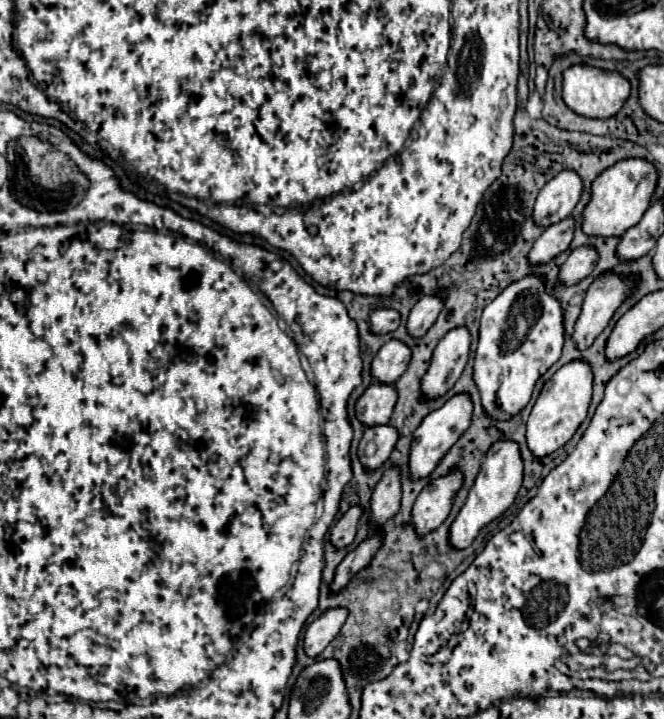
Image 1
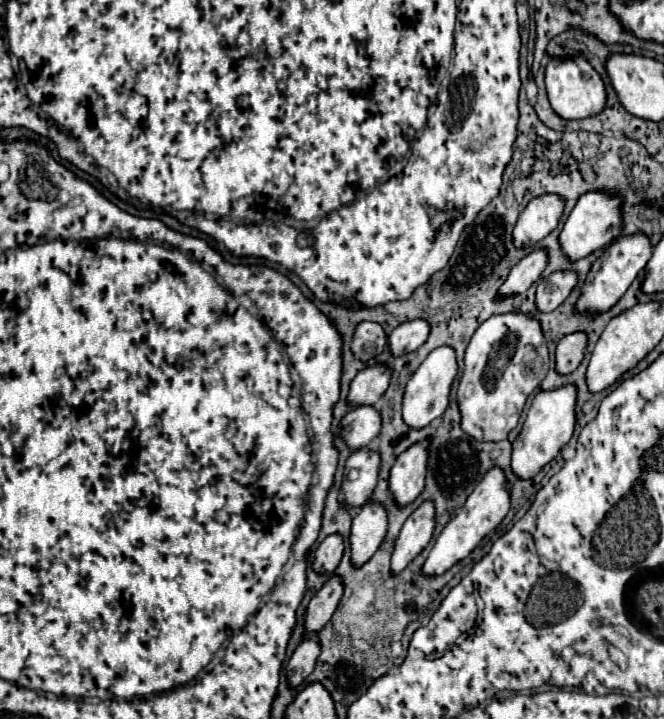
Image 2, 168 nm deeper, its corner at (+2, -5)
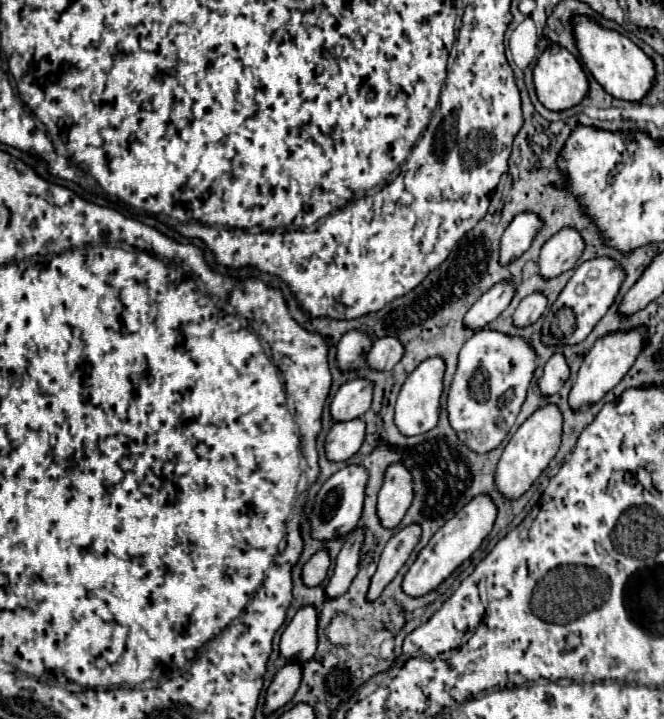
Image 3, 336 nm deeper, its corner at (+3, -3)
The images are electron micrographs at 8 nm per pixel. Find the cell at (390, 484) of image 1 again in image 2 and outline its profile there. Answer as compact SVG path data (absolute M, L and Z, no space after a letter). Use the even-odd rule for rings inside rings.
M369 501L357 515L353 517L353 527L349 535L351 543L351 565L361 567L365 565L371 555L377 551L381 541L387 533L387 519L385 509L377 507L377 503Z

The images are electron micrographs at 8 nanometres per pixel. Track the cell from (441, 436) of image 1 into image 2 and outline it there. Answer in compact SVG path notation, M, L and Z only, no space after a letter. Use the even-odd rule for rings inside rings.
M425 443L401 453L389 471L389 491L399 507L411 505L425 487Z

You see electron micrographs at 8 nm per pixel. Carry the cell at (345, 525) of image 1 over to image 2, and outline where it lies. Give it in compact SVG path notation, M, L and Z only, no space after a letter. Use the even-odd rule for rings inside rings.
M333 533L329 537L325 537L325 541L319 545L319 549L315 551L315 559L313 559L313 569L319 575L325 573L333 573L341 561L343 555L343 539L341 535Z

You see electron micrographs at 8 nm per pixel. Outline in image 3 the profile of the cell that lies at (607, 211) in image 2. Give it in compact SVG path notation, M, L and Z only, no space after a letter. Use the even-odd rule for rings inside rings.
M560 229L556 237L550 237L540 253L540 275L550 279L556 277L576 265L576 261L582 257L586 245L580 237L578 229Z

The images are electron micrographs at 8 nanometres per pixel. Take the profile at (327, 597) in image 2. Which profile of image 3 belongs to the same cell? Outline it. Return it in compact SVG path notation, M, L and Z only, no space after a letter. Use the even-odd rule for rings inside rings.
M304 605L298 609L280 639L280 655L288 661L310 661L316 653L316 625L320 611L314 605Z

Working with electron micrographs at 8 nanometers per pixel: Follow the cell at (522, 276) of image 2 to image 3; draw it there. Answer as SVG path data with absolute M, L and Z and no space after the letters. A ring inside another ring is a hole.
M498 281L488 293L484 293L466 313L464 323L470 329L482 329L496 319L512 301L516 287L512 281Z

